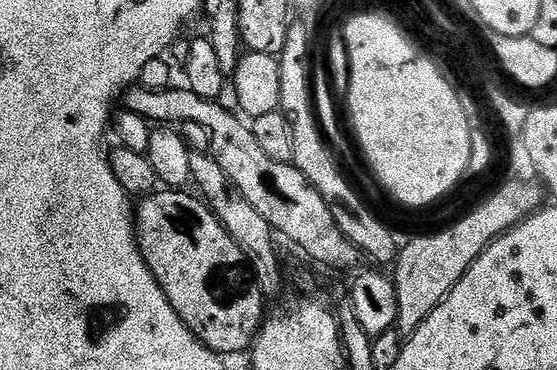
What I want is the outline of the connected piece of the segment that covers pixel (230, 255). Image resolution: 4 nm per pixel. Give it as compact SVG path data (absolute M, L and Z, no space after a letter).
M156 191L138 202L135 214L135 236L139 239L139 250L157 283L165 291L173 311L181 317L181 323L193 331L193 335L205 347L215 353L246 354L255 344L259 326L265 320L263 304L265 298L254 273L247 265L241 247L233 243L229 231L213 215L210 207L198 196L187 191Z

